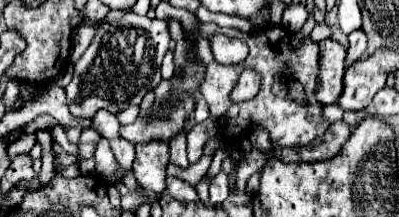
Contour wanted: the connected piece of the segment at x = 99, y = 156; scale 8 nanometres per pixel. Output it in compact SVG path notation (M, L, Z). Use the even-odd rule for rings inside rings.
M104 137L98 141L98 149L96 149L94 159L96 159L96 171L98 171L102 177L106 177L106 175L110 175L110 173L114 173L114 171L118 169L116 159L114 159L114 155L112 155L112 151L110 151L110 143L108 143L108 139L104 139Z

